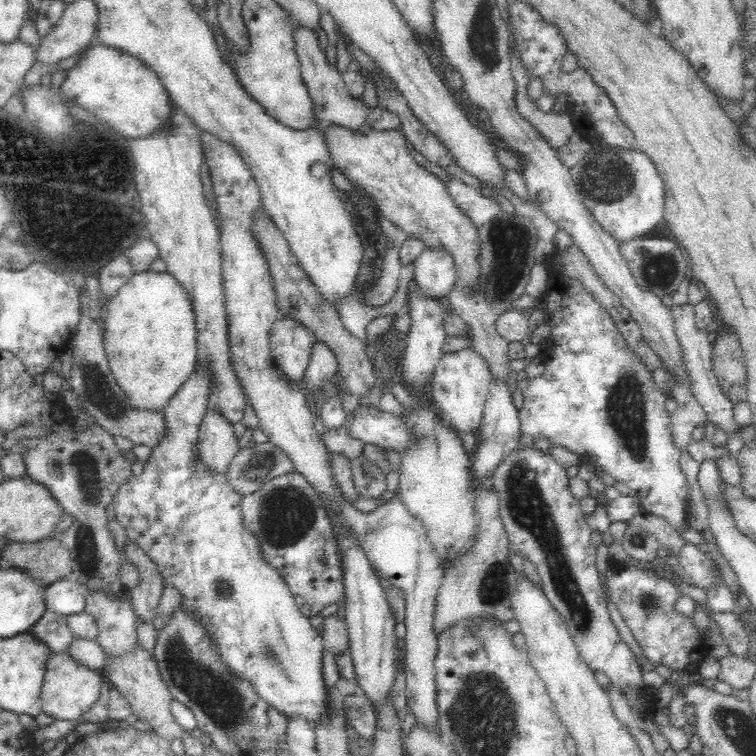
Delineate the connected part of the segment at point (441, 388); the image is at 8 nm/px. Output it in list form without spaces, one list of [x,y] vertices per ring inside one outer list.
[[[467,343],[462,349],[444,353],[440,357],[429,391],[437,407],[450,420],[449,424],[452,424],[454,429],[476,433],[483,418],[490,381],[491,374],[486,361]]]

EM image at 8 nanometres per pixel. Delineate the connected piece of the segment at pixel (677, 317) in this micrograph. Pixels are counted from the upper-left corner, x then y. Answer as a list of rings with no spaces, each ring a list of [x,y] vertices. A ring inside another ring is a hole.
[[[686,303],[682,306],[672,306],[671,317],[674,321],[674,328],[679,345],[683,350],[683,362],[685,362],[685,368],[690,376],[691,391],[694,397],[698,399],[698,403],[703,407],[706,412],[707,420],[712,422],[716,427],[722,428],[729,437],[736,432],[740,432],[744,425],[738,425],[734,421],[733,407],[734,403],[731,402],[724,394],[724,391],[718,384],[718,379],[714,374],[711,361],[712,347],[708,341],[708,334],[706,330],[698,330],[695,327],[695,308],[694,305]]]

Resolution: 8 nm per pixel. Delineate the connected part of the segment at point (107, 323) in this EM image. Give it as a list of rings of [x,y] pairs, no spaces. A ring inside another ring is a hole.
[[[168,272],[133,274],[128,283],[109,299],[103,318],[103,347],[110,370],[129,403],[142,411],[164,411],[170,398],[196,369],[195,316],[185,288]]]

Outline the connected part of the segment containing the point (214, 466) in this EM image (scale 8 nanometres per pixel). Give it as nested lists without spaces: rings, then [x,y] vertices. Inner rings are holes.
[[[207,411],[199,426],[196,452],[202,464],[216,474],[225,474],[234,455],[239,451],[234,424],[216,411]]]

